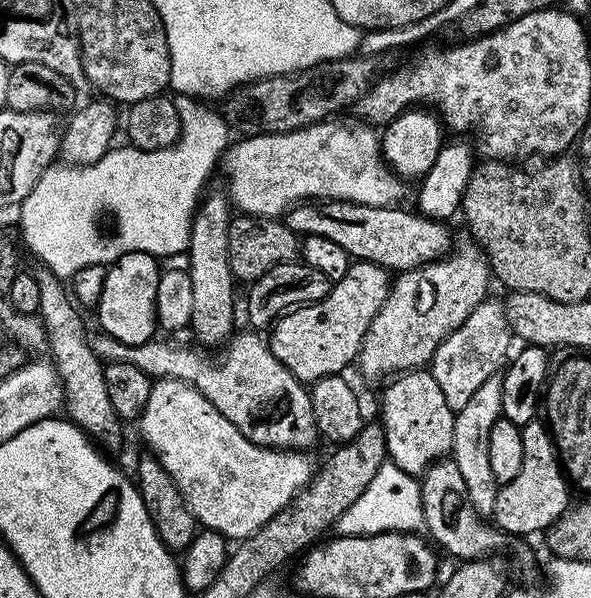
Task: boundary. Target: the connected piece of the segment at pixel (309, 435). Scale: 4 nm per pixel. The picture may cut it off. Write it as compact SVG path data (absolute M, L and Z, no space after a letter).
M103 330L97 331L97 336L93 335L90 343L94 354L102 362L130 362L130 366L138 366L138 370L156 380L181 380L192 385L221 414L230 418L243 436L258 446L281 450L311 449L311 444L318 440L318 433L309 389L294 378L294 374L290 374L278 358L274 358L267 339L259 331L247 331L237 331L227 341L221 360L211 360L204 353L207 351L196 346L179 348L176 344L163 344L160 340L148 340L145 344L132 344L128 348L124 338L109 336Z

